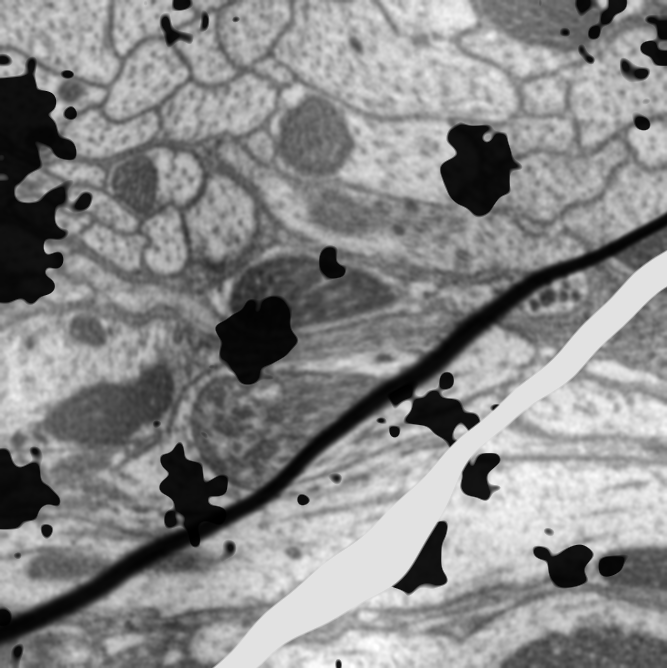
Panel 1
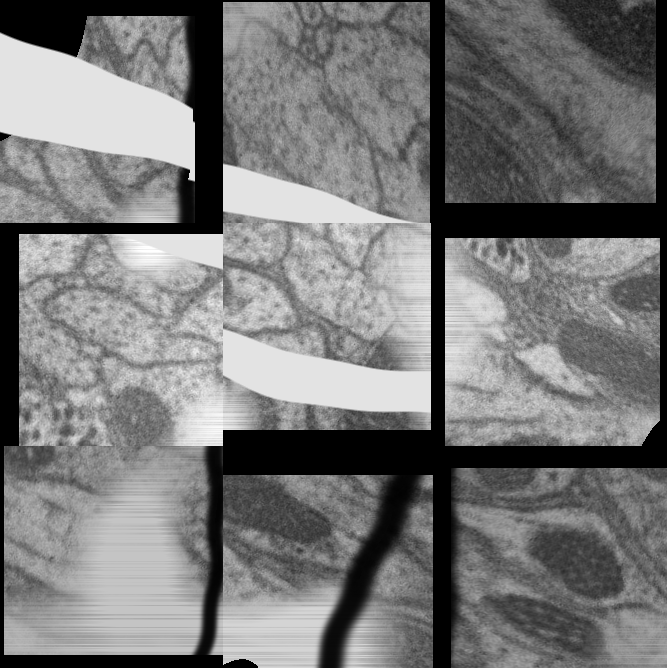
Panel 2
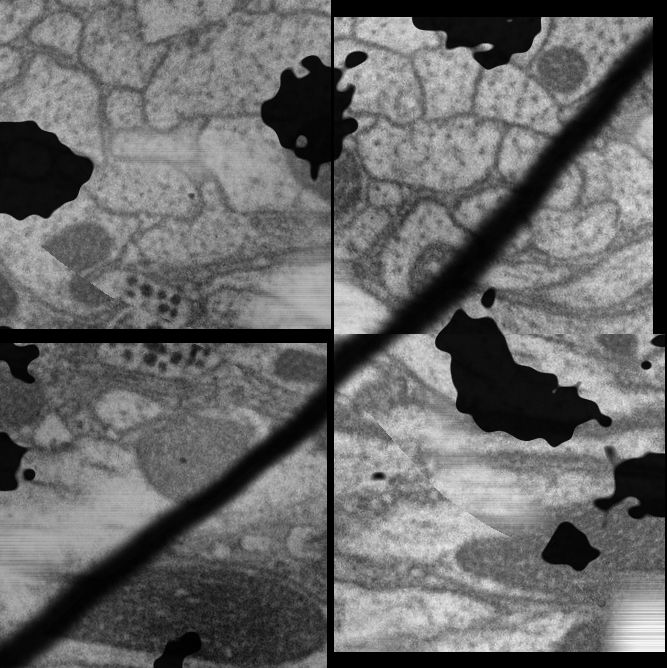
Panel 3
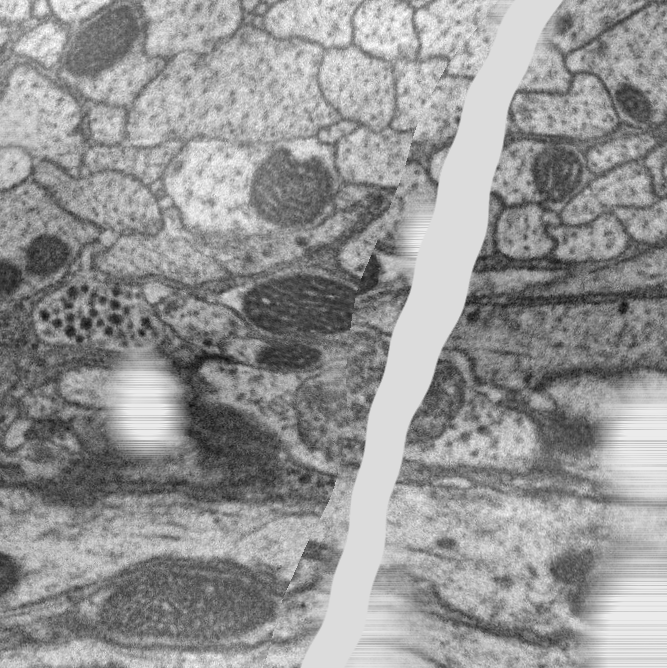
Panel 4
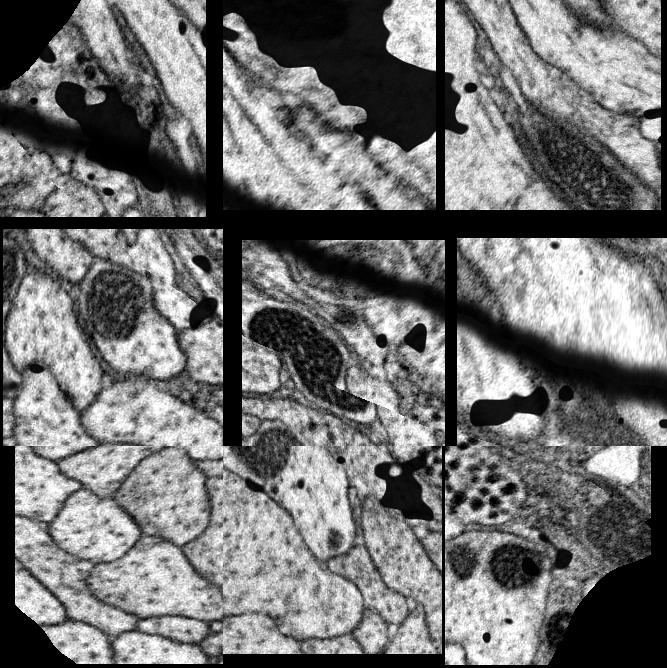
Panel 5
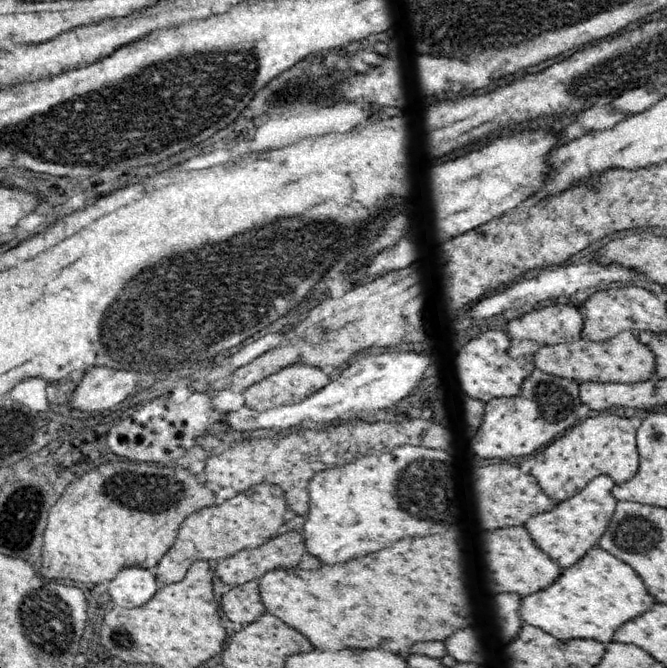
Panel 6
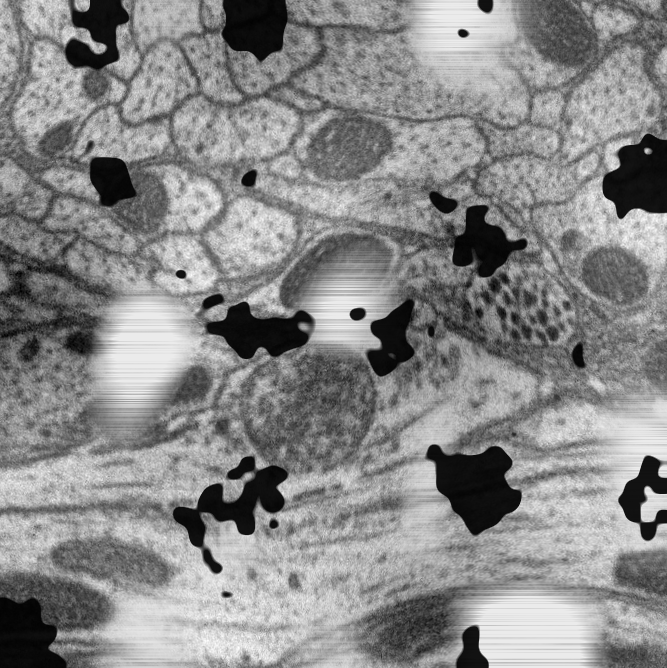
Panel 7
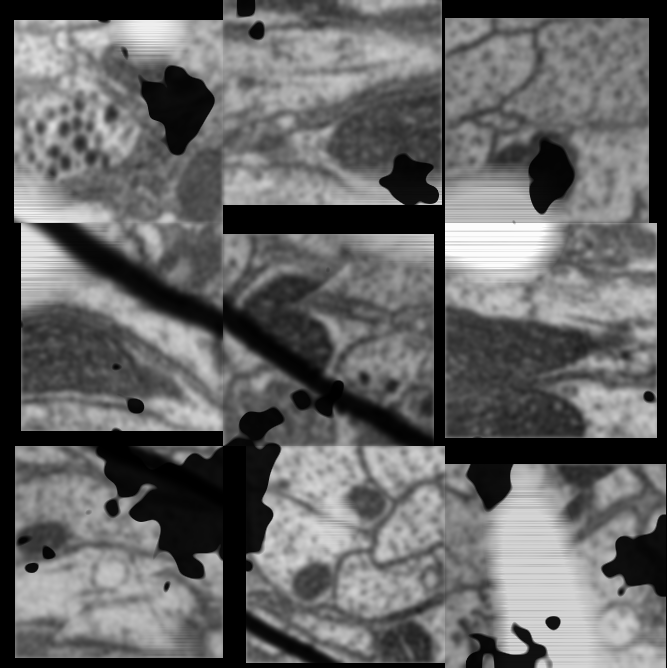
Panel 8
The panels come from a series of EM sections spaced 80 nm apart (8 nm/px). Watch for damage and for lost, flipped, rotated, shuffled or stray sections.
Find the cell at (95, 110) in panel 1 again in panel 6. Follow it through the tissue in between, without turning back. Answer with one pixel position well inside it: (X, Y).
(601, 443)

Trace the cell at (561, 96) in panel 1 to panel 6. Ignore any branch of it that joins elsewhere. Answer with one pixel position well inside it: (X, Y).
(241, 604)

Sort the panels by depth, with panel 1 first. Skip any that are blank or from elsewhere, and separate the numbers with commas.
1, 7, 5, 4, 8, 2, 3, 6

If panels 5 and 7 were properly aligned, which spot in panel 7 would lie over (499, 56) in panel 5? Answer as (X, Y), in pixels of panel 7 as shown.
(295, 667)

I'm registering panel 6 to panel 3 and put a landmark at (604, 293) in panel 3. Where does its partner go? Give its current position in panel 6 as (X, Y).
(622, 253)

